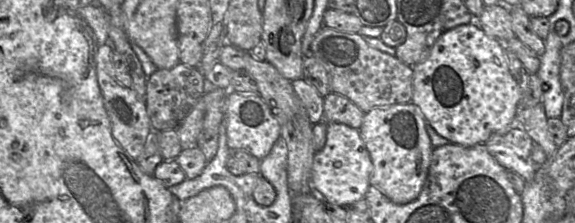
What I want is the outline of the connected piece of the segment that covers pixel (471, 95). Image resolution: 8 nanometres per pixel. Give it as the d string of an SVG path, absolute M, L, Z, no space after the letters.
M476 21L447 30L435 42L427 58L413 67L411 102L419 107L433 129L451 144L485 144L492 135L502 133L516 123L521 101L521 89L509 70L505 53L506 45L488 36Z

